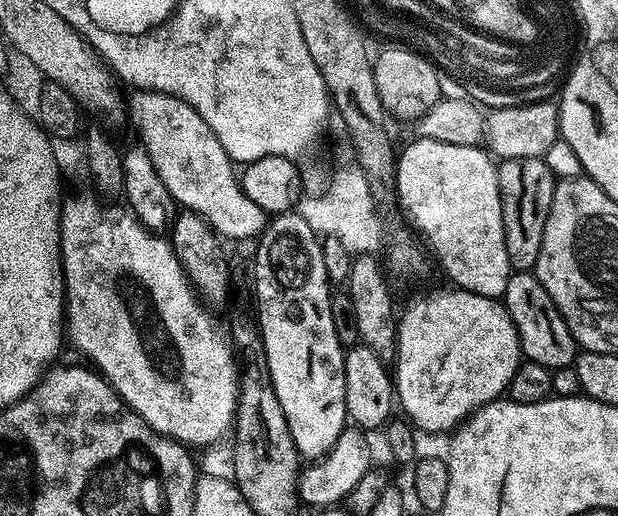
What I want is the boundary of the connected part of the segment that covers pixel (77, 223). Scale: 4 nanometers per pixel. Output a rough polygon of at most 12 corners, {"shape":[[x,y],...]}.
{"shape":[[62,207],[68,335],[158,433],[213,445],[231,346],[169,240]]}

